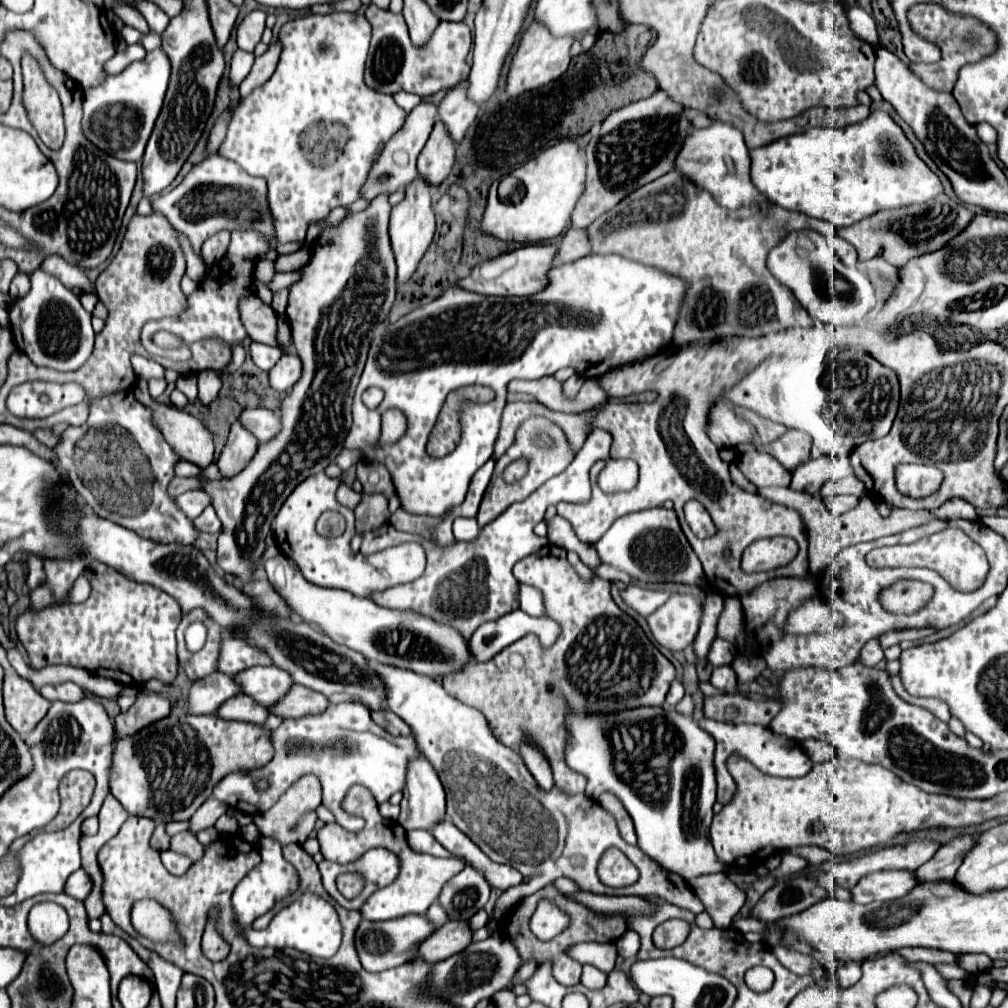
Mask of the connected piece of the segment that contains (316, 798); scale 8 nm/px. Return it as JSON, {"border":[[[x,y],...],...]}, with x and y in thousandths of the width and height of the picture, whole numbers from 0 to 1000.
{"border":[[[301,770],[299,774],[295,774],[295,778],[291,778],[283,790],[277,792],[277,796],[261,806],[252,810],[252,817],[259,823],[259,829],[273,829],[277,831],[279,837],[301,837],[307,827],[313,821],[313,802],[318,798],[318,778],[313,770]]]}

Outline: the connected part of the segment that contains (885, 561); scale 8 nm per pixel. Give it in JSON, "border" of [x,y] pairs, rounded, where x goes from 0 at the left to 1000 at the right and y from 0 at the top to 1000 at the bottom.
{"border":[[[935,528],[935,536],[926,540],[908,538],[908,540],[900,540],[900,542],[882,542],[882,544],[870,544],[862,550],[860,554],[862,562],[916,562],[916,563],[924,563],[928,567],[932,567],[947,585],[953,587],[965,587],[969,583],[975,581],[977,571],[981,567],[981,558],[977,548],[973,543],[966,539],[956,528],[945,528],[938,531]]]}

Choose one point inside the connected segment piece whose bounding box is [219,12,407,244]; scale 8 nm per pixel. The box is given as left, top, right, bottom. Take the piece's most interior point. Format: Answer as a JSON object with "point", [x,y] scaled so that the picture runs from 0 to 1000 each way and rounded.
{"point":[263,133]}

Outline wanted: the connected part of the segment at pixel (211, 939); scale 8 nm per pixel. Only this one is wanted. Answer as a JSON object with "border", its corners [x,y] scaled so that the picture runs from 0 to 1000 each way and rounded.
{"border":[[[211,899],[209,901],[207,917],[205,917],[205,921],[203,921],[201,935],[199,935],[201,948],[207,950],[209,954],[219,954],[219,952],[223,952],[225,946],[227,946],[227,938],[225,938],[225,935],[215,927],[213,911],[216,903],[216,899]]]}

